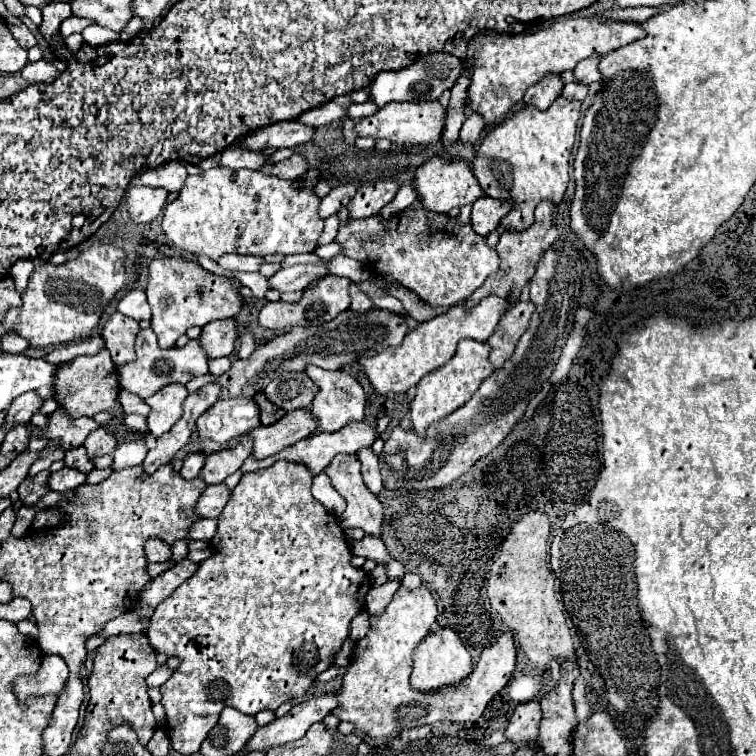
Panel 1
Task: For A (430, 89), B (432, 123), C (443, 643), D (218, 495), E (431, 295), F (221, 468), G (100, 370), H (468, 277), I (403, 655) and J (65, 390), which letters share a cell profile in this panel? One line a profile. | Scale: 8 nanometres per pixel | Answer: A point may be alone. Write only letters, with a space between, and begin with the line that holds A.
A
B
C
D
E H
F
G J
I

